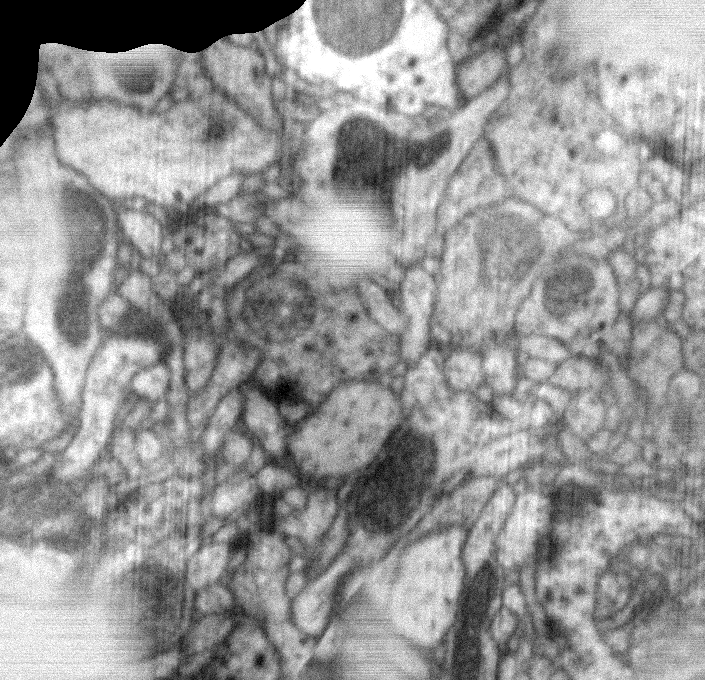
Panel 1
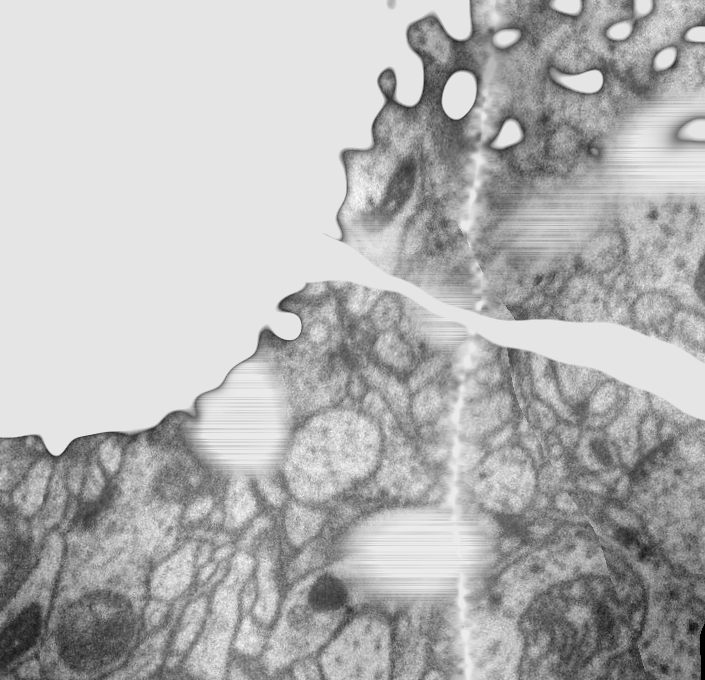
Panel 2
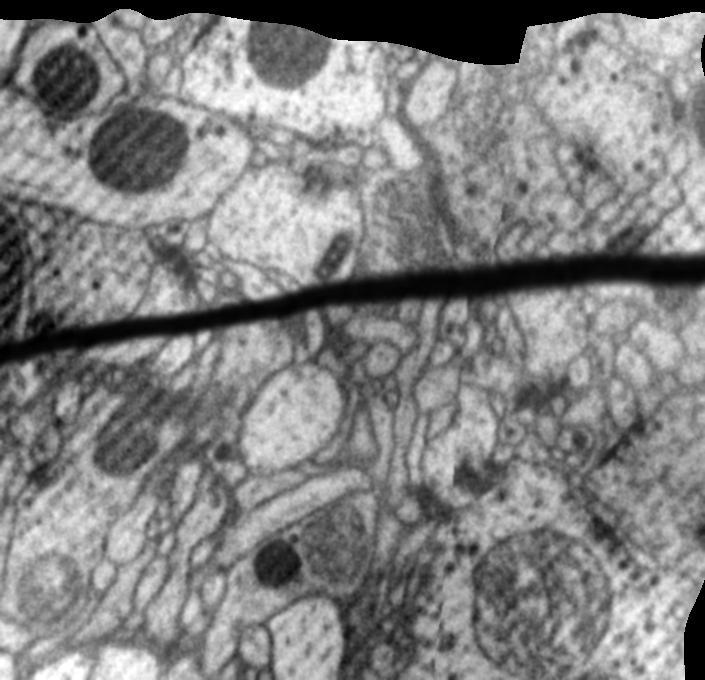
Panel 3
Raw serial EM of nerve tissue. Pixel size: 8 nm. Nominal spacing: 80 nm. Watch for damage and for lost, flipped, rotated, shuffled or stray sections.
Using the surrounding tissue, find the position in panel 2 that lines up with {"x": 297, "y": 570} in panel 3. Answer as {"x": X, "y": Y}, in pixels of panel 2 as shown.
{"x": 345, "y": 601}

